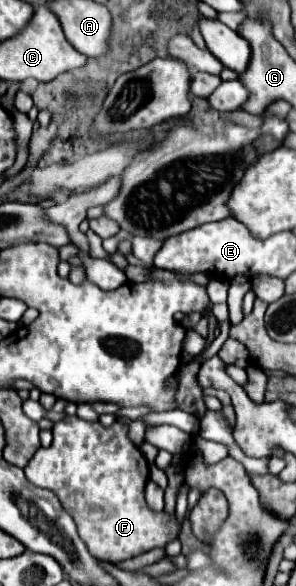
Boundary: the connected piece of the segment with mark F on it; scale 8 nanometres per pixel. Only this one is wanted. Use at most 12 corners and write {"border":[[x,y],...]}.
{"border":[[78,417],[24,467],[102,561],[178,535],[144,501],[148,461]]}

